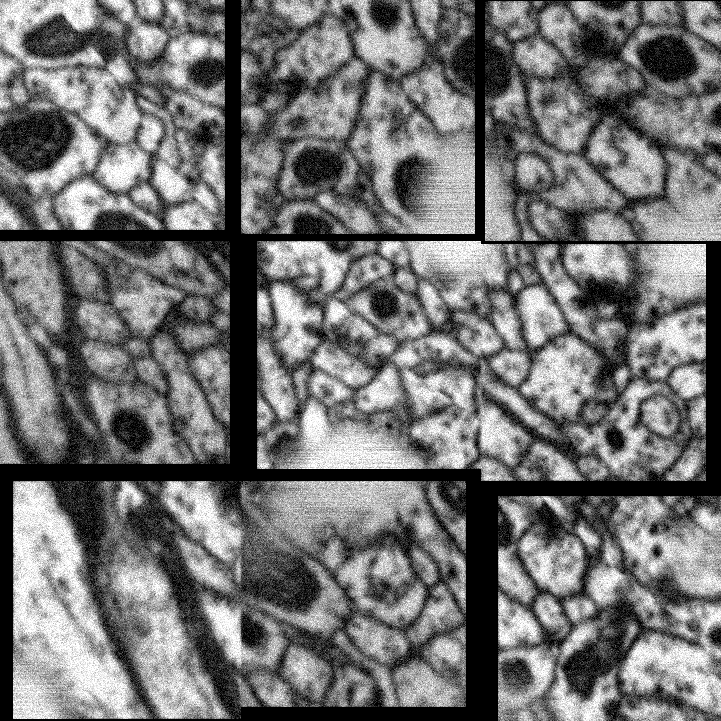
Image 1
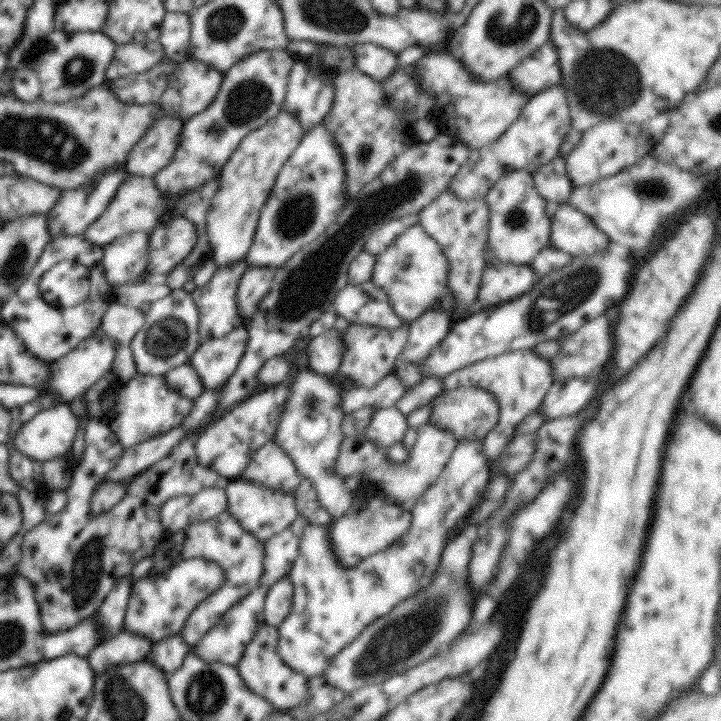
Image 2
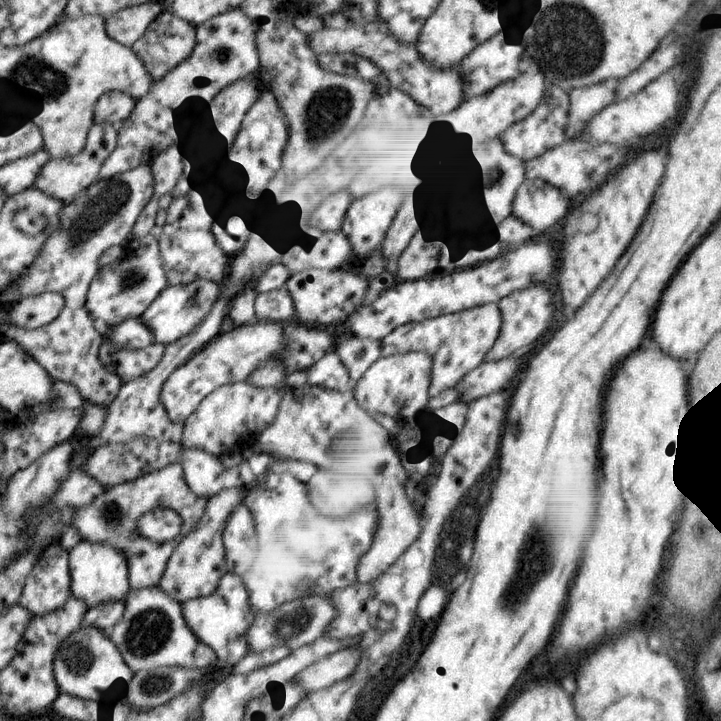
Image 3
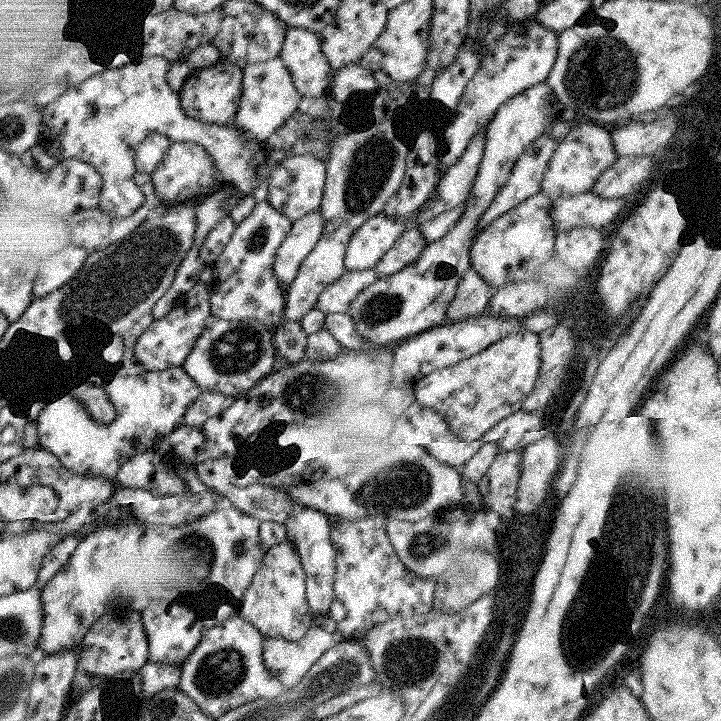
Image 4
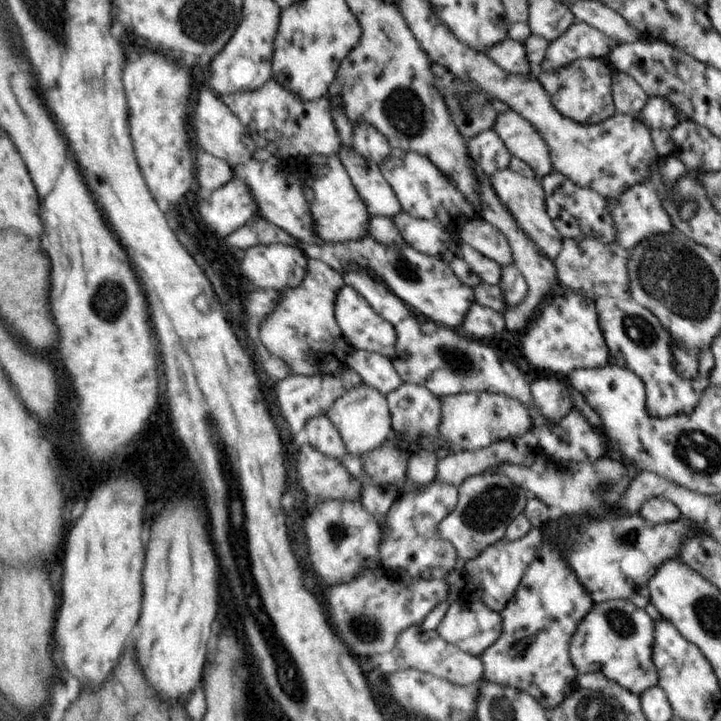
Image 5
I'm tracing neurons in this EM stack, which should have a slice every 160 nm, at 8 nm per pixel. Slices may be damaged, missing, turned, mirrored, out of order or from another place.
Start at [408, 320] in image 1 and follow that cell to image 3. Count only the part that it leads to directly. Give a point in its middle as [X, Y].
[275, 306]

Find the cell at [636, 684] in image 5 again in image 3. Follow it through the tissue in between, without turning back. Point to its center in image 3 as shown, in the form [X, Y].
[99, 575]

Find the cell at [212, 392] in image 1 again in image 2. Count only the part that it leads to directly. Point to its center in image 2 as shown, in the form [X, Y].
[332, 605]

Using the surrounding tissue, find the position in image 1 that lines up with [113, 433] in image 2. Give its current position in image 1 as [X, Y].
[596, 419]

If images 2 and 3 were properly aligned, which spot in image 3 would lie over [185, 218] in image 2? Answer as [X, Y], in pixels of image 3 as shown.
[154, 161]

